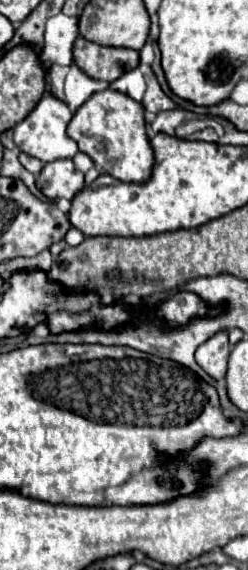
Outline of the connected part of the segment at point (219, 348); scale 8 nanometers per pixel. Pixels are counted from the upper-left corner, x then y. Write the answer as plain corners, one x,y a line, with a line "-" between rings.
217,333
197,349
195,361
209,377
219,381
225,377
229,353
231,353
231,345
227,341
227,333

